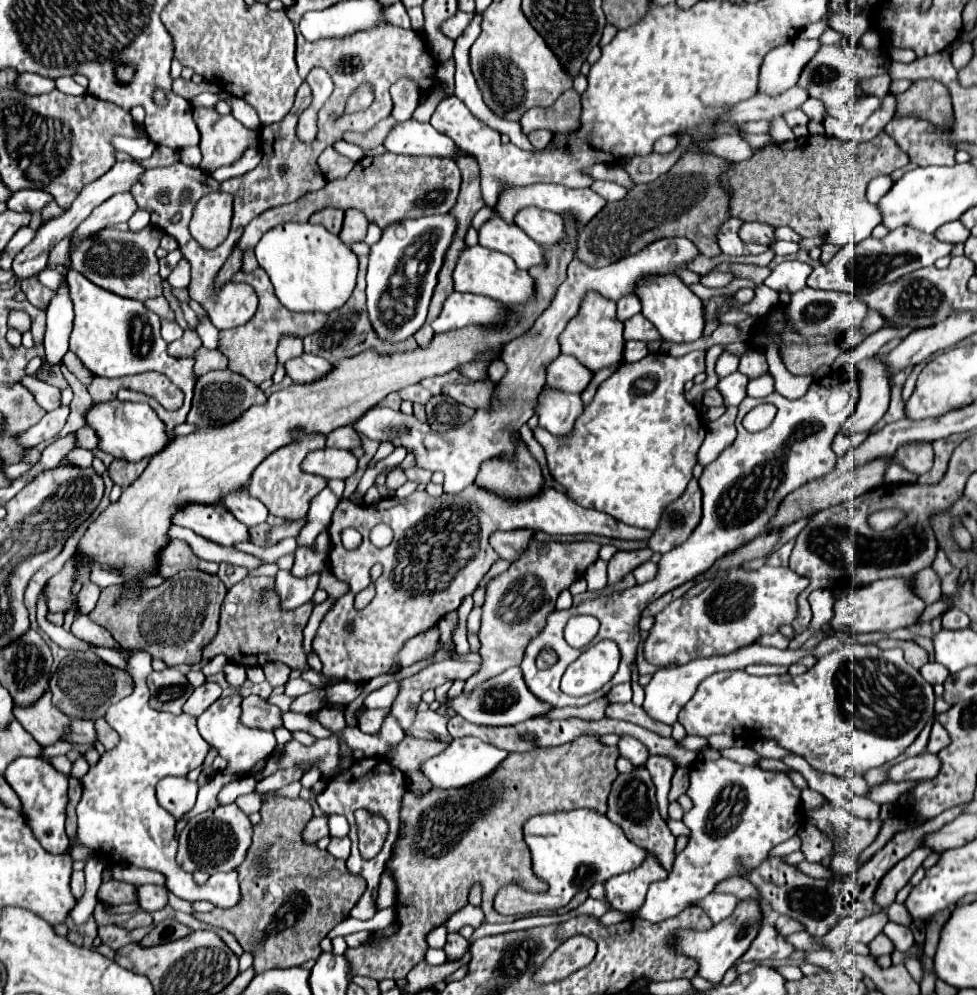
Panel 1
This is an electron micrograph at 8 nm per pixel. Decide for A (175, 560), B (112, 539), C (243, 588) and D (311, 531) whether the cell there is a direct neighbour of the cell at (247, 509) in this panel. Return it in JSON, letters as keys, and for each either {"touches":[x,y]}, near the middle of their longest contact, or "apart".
{"A":"apart","B":{"touches":[232,492]},"C":"apart","D":"apart"}

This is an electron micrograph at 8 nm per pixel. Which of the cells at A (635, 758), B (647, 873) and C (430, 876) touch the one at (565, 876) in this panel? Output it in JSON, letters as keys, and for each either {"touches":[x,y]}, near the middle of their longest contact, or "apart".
{"A":"apart","B":{"touches":[628,870]},"C":{"touches":[531,855]}}

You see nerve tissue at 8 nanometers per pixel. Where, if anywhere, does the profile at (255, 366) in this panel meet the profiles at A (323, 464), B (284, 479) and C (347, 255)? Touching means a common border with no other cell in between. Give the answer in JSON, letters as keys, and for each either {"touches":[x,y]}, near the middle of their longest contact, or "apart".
{"A":"apart","B":"apart","C":{"touches":[280,302]}}

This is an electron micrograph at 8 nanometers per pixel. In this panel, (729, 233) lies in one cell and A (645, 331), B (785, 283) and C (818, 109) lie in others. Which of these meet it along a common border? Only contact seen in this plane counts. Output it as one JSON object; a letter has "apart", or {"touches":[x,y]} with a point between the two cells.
{"A":"apart","B":"apart","C":"apart"}

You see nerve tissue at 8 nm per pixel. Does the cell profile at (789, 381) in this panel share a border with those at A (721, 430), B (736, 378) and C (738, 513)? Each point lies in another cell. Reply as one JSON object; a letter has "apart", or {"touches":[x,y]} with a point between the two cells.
{"A":"apart","B":"apart","C":{"touches":[794,398]}}

